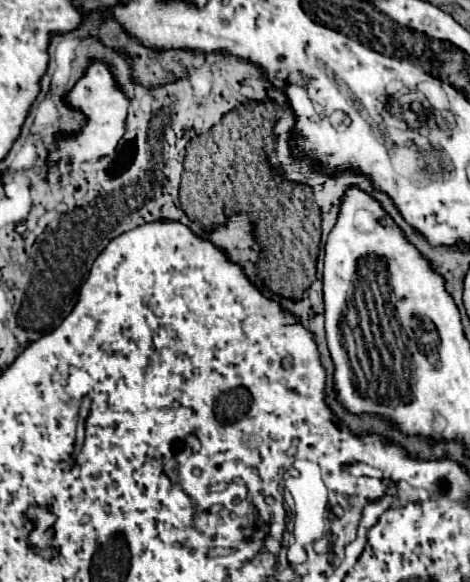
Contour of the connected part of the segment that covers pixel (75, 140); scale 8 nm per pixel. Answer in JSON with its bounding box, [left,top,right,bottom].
[47,59,131,183]

